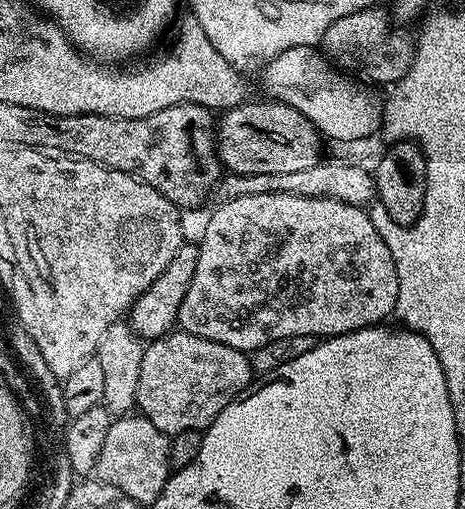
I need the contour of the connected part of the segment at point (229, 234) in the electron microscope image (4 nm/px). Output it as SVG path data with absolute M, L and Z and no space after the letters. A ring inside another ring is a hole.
M283 192L252 194L219 203L217 206L219 208L211 214L210 221L202 232L202 240L200 239L198 244L196 274L192 274L192 286L188 286L188 294L184 294L184 302L180 302L178 307L178 324L181 331L196 334L200 338L208 338L212 342L224 342L224 346L232 346L249 354L264 346L264 342L276 342L276 338L339 336L361 328L373 328L394 316L398 293L396 262L392 262L392 253L389 252L388 246L384 246L384 238L376 234L376 226L372 226L372 218L366 208L357 208L332 198L304 198Z

